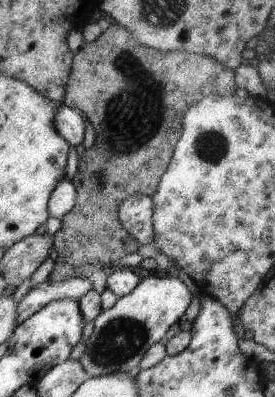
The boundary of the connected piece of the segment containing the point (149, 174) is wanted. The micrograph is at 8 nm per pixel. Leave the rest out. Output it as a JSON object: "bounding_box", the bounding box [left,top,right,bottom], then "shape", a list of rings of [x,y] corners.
{"bounding_box":[45,23,235,283],"shape":[[[116,23],[104,26],[97,38],[82,44],[74,52],[61,104],[80,110],[92,124],[96,135],[93,146],[81,152],[77,171],[70,180],[75,188],[75,204],[67,214],[61,216],[61,228],[53,236],[52,246],[57,257],[45,282],[57,283],[72,277],[86,279],[94,272],[113,269],[119,258],[135,253],[140,245],[123,230],[117,220],[117,206],[131,194],[151,197],[155,192],[159,176],[165,172],[173,148],[179,140],[183,112],[191,104],[212,93],[234,95],[235,90],[232,70],[221,66],[213,58],[185,52],[149,50],[139,46],[133,36]]]}

